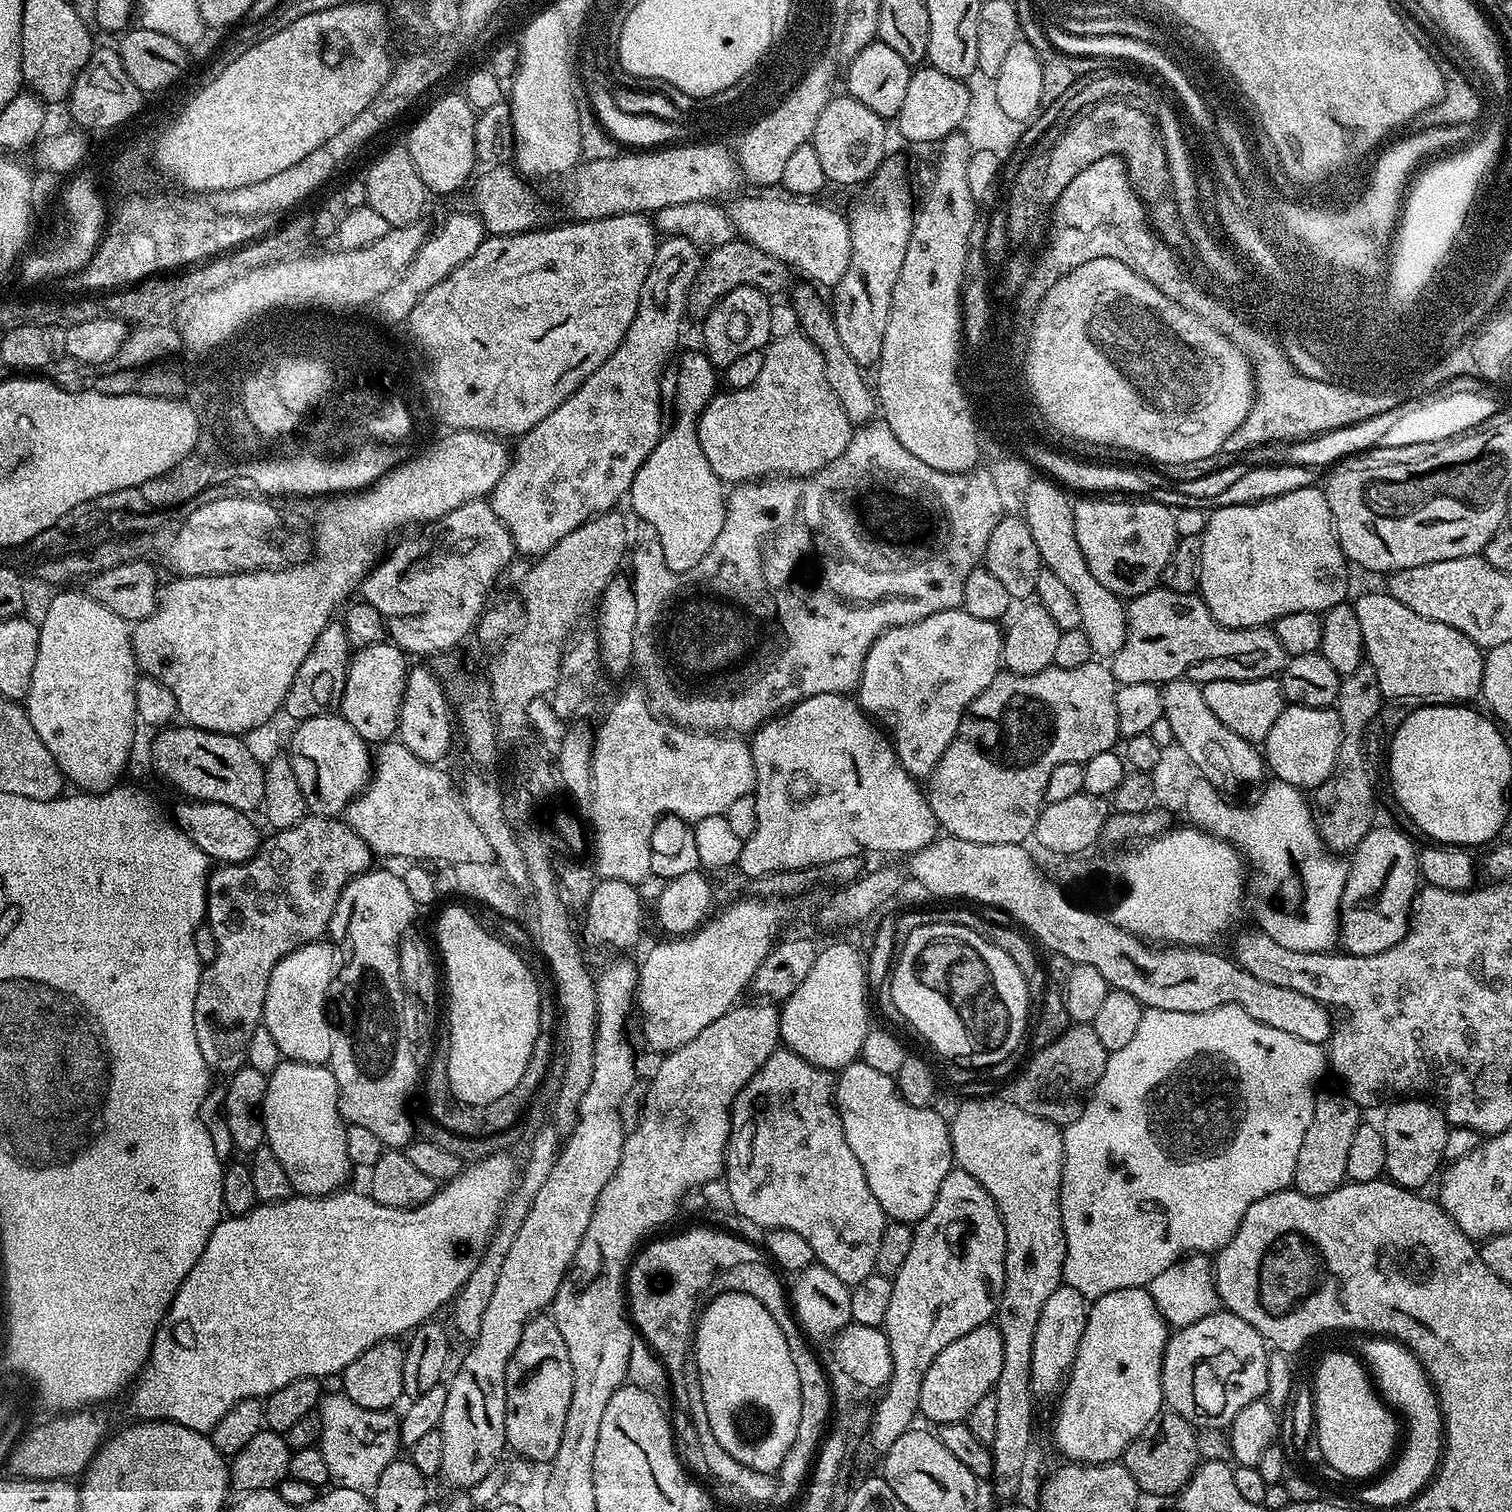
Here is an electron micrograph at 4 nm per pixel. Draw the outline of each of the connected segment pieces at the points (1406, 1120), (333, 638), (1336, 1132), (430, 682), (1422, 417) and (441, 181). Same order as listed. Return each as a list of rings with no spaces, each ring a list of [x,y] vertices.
[[[1400,1098],[1389,1103],[1387,1108],[1388,1113],[1384,1116],[1384,1124],[1382,1123],[1386,1142],[1384,1170],[1387,1179],[1394,1184],[1402,1185],[1403,1188],[1423,1189],[1423,1184],[1436,1171],[1437,1175],[1445,1163],[1443,1151],[1446,1148],[1446,1138],[1450,1129],[1448,1119],[1444,1117],[1443,1111],[1428,1098]]]
[[[329,622],[322,630],[322,634],[318,634],[302,666],[298,666],[298,674],[294,674],[294,682],[284,700],[283,711],[289,712],[294,718],[293,721],[296,722],[335,713],[342,702],[342,694],[346,690],[349,659],[350,645],[343,623]]]
[[[1321,1091],[1316,1097],[1314,1118],[1306,1126],[1306,1138],[1302,1138],[1302,1147],[1298,1150],[1294,1187],[1297,1192],[1307,1196],[1321,1196],[1338,1190],[1346,1180],[1346,1153],[1350,1150],[1350,1141],[1362,1122],[1362,1109],[1343,1091]]]
[[[413,667],[408,673],[400,707],[400,743],[408,747],[410,754],[422,758],[427,764],[439,765],[440,759],[452,748],[452,732],[454,736],[454,712],[439,675],[433,669],[431,672],[428,668]]]
[[[1461,388],[1458,392],[1452,392],[1412,407],[1403,409],[1396,424],[1392,425],[1379,438],[1381,449],[1408,448],[1432,443],[1435,445],[1455,439],[1459,435],[1465,435],[1483,424],[1489,423],[1498,414],[1496,412],[1500,408],[1500,404],[1493,397],[1484,397],[1480,393],[1472,393],[1467,388]]]
[[[463,95],[444,96],[428,108],[428,113],[408,132],[406,147],[414,166],[418,166],[418,178],[428,187],[429,193],[456,192],[478,168],[474,150],[474,126],[477,113]]]

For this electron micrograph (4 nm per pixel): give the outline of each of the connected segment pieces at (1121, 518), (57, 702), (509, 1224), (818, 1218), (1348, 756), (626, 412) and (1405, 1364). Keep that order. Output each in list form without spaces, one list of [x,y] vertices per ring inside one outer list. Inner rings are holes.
[[[1120,498],[1077,499],[1074,510],[1074,534],[1090,574],[1106,586],[1115,596],[1131,598],[1146,594],[1161,583],[1166,562],[1174,554],[1178,539],[1176,532],[1177,513],[1167,504],[1156,504],[1144,498],[1141,504],[1123,504]],[[1112,499],[1112,500],[1110,500]]]
[[[68,590],[57,591],[60,593],[49,602],[48,609],[44,612],[44,620],[39,621],[38,662],[34,662],[34,678],[30,682],[26,707],[34,730],[38,730],[38,738],[42,738],[46,750],[50,750],[50,754],[54,754],[54,762],[58,762],[61,772],[71,783],[73,780],[80,787],[77,789],[88,794],[95,794],[97,792],[106,792],[113,787],[119,781],[116,779],[123,774],[124,767],[128,764],[128,755],[132,752],[132,739],[136,736],[136,728],[138,729],[136,707],[134,706],[134,685],[136,685],[138,679],[138,665],[136,655],[132,653],[132,634],[129,621],[123,620],[118,614],[114,614],[114,610],[106,610],[106,606],[102,606],[102,602],[98,602],[93,596],[88,595],[87,591],[64,591]]]
[[[555,1123],[544,1124],[532,1136],[532,1145],[528,1148],[528,1165],[523,1165],[522,1179],[517,1183],[516,1191],[508,1197],[508,1203],[504,1205],[500,1213],[500,1221],[496,1224],[496,1232],[489,1242],[484,1257],[478,1262],[474,1274],[461,1286],[455,1299],[450,1304],[452,1310],[451,1327],[461,1332],[468,1342],[475,1340],[478,1330],[482,1330],[482,1314],[486,1314],[486,1306],[490,1303],[490,1297],[494,1295],[494,1286],[498,1286],[498,1274],[502,1274],[502,1262],[514,1246],[514,1238],[518,1238],[518,1230],[522,1230],[522,1222],[526,1222],[526,1214],[530,1214],[534,1198],[538,1190],[542,1190],[546,1178],[550,1178],[550,1170],[554,1170],[554,1162],[560,1157],[562,1147],[562,1132]]]
[[[781,1046],[750,1078],[730,1111],[732,1134],[728,1137],[726,1180],[728,1176],[728,1196],[737,1214],[757,1224],[760,1230],[781,1228],[802,1234],[818,1263],[850,1286],[873,1275],[886,1217],[878,1198],[866,1186],[862,1162],[854,1158],[850,1142],[846,1142],[836,1109],[836,1076]]]
[[[1362,663],[1354,674],[1341,679],[1334,705],[1342,722],[1338,758],[1334,762],[1330,778],[1326,778],[1326,782],[1322,782],[1314,790],[1316,830],[1324,840],[1324,847],[1333,854],[1351,853],[1377,823],[1376,792],[1372,789],[1371,774],[1364,769],[1364,731],[1371,726],[1372,719],[1385,704],[1382,686],[1378,686],[1378,674],[1374,674],[1372,664]]]
[[[669,236],[661,239],[656,245],[656,257],[646,274],[646,282],[642,282],[642,294],[638,298],[638,310],[634,314],[634,322],[630,322],[630,330],[626,330],[626,334],[614,350],[614,354],[610,354],[610,358],[606,358],[606,362],[602,362],[602,366],[598,366],[598,370],[594,370],[594,374],[590,374],[590,378],[586,378],[586,382],[582,382],[582,386],[578,386],[578,390],[574,394],[570,394],[570,398],[566,398],[566,402],[562,402],[562,406],[558,406],[558,410],[546,414],[546,418],[542,418],[542,422],[538,422],[538,426],[534,426],[529,432],[525,432],[523,436],[519,437],[517,444],[520,445],[514,448],[514,455],[511,457],[508,469],[504,471],[502,478],[492,487],[490,493],[490,503],[494,514],[498,514],[498,518],[506,526],[508,533],[512,535],[512,541],[516,543],[517,553],[528,558],[543,556],[555,544],[562,542],[562,538],[566,538],[566,534],[578,530],[578,526],[582,526],[593,516],[601,516],[604,512],[613,511],[617,507],[616,503],[627,497],[630,486],[634,482],[634,474],[638,474],[638,466],[642,466],[642,462],[646,462],[646,458],[652,453],[654,446],[658,446],[662,435],[660,375],[664,372],[664,363],[667,362],[668,355],[675,350],[676,343],[680,340],[680,331],[684,328],[684,320],[686,321],[688,310],[688,289],[696,281],[701,263],[702,253],[700,249],[696,248],[694,242],[690,242],[686,237]]]
[[[1367,1337],[1358,1354],[1369,1368],[1381,1399],[1406,1420],[1406,1440],[1391,1466],[1360,1492],[1361,1500],[1376,1508],[1401,1507],[1427,1487],[1435,1476],[1445,1445],[1440,1402],[1425,1368],[1407,1347],[1387,1337]]]

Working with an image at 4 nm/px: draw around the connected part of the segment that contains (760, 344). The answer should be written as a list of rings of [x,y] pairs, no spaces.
[[[738,286],[730,290],[708,311],[702,321],[704,327],[704,344],[707,355],[711,356],[713,364],[723,366],[732,364],[739,356],[748,356],[751,352],[759,353],[768,347],[773,339],[772,304],[769,297],[757,288]]]

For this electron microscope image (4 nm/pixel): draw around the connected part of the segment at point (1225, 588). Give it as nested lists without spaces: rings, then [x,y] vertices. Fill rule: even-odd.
[[[1309,486],[1294,490],[1276,496],[1273,500],[1260,500],[1256,504],[1218,508],[1211,515],[1200,536],[1202,570],[1198,595],[1212,617],[1222,626],[1262,628],[1286,614],[1323,614],[1349,599],[1350,561],[1344,555],[1340,540],[1336,537],[1328,499],[1319,487]]]

